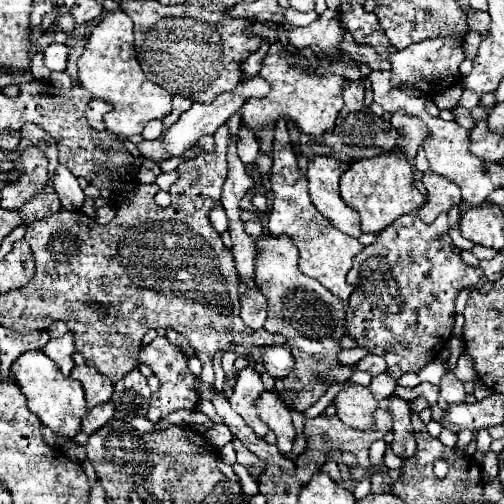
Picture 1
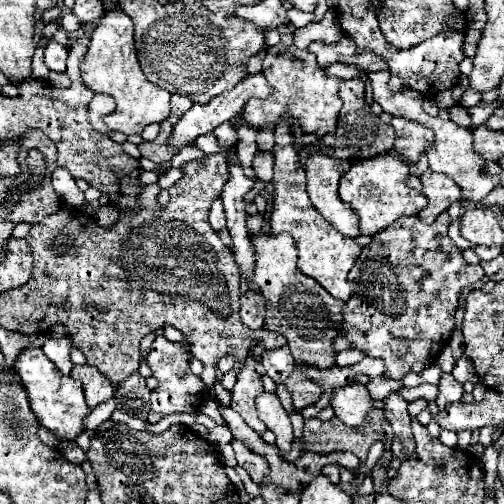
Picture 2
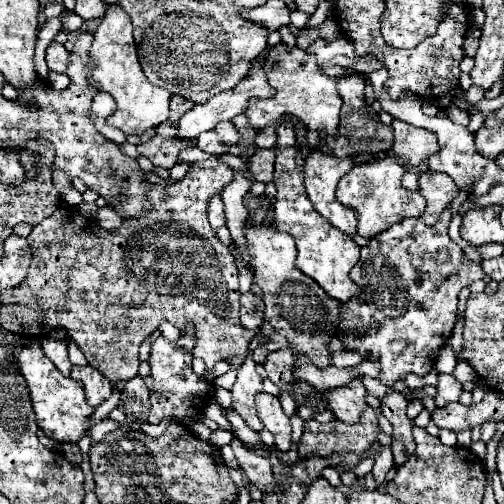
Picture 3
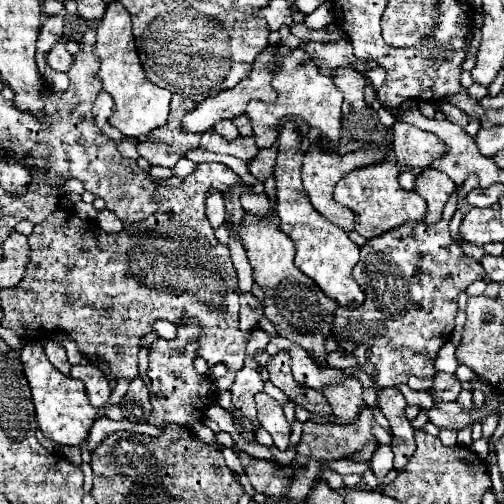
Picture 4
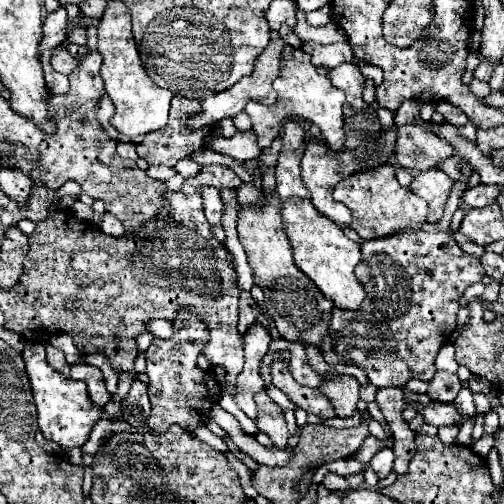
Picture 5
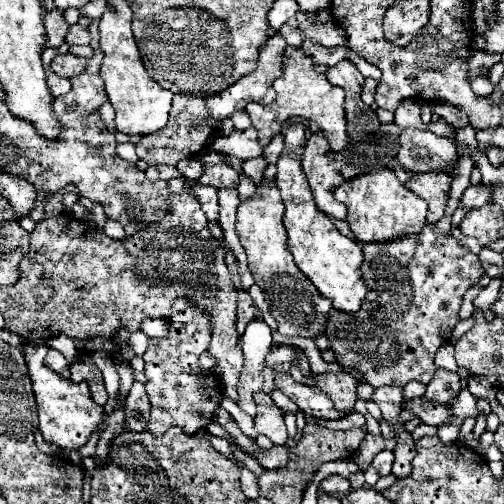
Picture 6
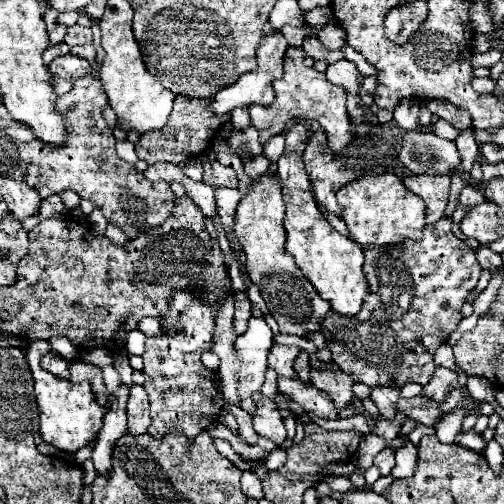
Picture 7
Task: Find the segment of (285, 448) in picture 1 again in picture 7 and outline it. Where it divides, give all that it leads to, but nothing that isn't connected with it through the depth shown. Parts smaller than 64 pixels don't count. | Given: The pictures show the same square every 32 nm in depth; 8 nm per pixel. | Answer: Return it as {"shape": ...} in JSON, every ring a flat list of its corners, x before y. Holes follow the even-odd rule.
{"shape":[[256,392,254,400,256,400,254,430,260,436,270,438,278,446,284,444,284,440,286,440,286,428,284,428,284,420,280,416,278,406,270,398,266,398,262,392]]}

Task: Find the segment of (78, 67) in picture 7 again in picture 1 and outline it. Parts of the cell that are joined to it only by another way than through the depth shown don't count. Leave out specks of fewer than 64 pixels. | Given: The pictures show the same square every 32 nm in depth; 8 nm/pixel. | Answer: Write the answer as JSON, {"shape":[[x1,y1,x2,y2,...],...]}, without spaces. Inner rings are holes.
{"shape":[[52,42,52,44,46,48,44,58,46,58,46,68,48,68,48,70,66,70,68,46,66,46,66,44]]}

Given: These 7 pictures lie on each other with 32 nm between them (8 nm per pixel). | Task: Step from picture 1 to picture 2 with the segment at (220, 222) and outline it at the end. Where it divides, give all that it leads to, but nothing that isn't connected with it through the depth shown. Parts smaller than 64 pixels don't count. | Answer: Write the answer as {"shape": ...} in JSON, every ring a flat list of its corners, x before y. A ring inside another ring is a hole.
{"shape":[[214,200,212,208,210,208,210,226,220,232,226,228,226,218,224,218,224,210,222,210,222,204,220,200]]}

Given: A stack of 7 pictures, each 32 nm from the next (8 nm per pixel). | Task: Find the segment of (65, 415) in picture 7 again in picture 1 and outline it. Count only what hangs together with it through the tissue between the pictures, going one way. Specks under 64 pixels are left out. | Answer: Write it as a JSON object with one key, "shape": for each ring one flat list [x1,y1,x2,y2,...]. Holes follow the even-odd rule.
{"shape":[[30,350,18,356,12,364,10,374,18,382,22,394,26,396,28,408,58,436,76,436,80,432,80,420,88,412,82,384,64,376,54,360,50,360,42,350]]}

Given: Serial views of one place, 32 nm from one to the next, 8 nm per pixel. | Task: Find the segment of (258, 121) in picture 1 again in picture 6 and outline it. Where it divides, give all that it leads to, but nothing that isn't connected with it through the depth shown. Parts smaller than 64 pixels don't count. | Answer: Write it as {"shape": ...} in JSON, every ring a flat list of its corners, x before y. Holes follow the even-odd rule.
{"shape":[[298,50,298,58,286,58,282,64,282,76,274,80,276,88,276,100,272,106,258,106,258,104,248,104,246,112,252,118,252,124,256,124,256,130,264,130,264,120,266,122,284,122,288,118,306,118,312,120,320,126,324,132,330,148,334,152,340,152,348,144,346,136,346,118,344,118,344,90,336,88,328,82,326,74,318,74,314,70,314,64,310,56,306,56,302,50]]}

